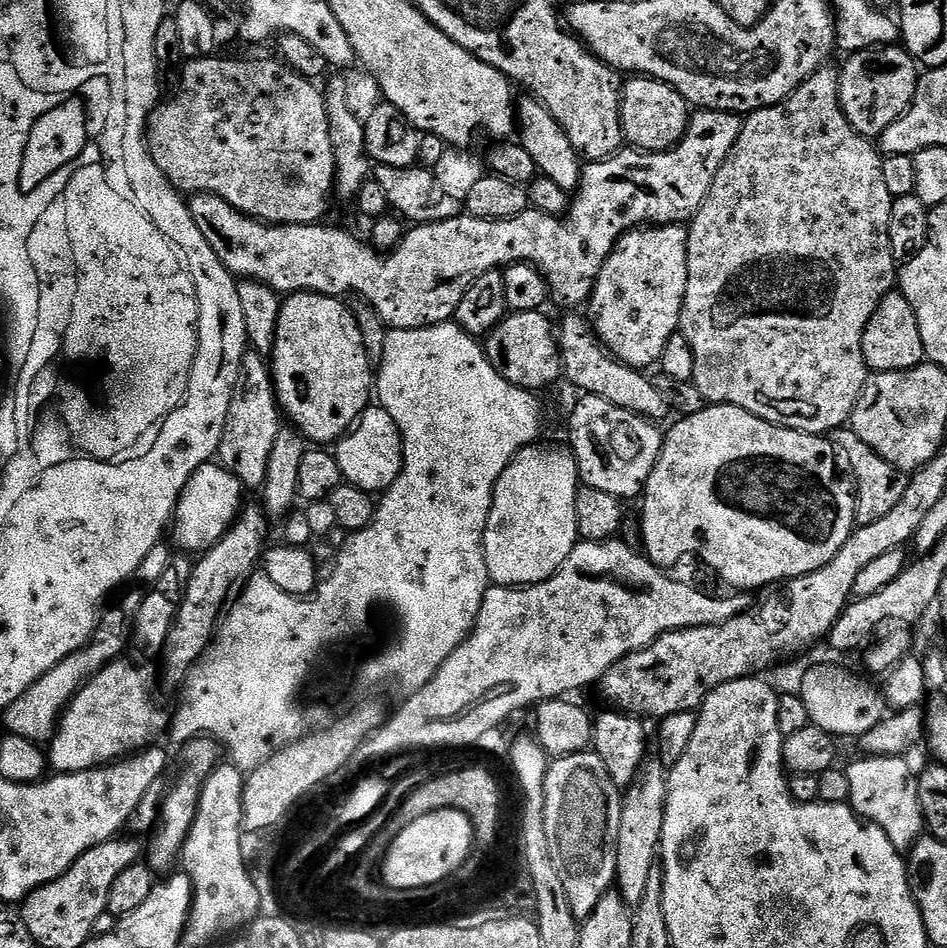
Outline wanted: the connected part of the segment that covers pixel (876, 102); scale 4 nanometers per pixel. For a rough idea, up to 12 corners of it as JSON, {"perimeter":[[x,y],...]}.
{"perimeter":[[900,46],[851,53],[844,116],[879,138],[912,104],[918,65]]}

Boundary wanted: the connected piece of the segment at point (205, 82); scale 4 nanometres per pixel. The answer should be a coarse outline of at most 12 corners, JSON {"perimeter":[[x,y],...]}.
{"perimeter":[[279,59],[188,60],[148,117],[181,194],[318,224],[324,92]]}

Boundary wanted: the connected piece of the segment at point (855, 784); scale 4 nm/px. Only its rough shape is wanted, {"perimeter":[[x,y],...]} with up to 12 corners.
{"perimeter":[[861,755],[848,804],[902,854],[925,831],[903,756]]}

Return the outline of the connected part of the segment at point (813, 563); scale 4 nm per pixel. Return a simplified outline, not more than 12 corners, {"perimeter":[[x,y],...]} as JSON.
{"perimeter":[[708,404],[667,429],[642,552],[732,587],[857,527],[831,439]]}

